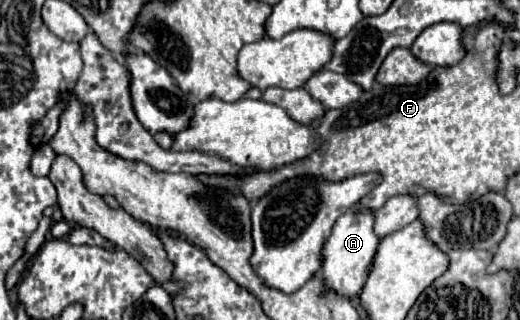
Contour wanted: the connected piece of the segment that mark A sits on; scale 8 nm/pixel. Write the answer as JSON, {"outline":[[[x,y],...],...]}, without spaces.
{"outline":[[[351,208],[347,210],[335,224],[329,240],[323,246],[323,268],[321,268],[321,276],[327,282],[327,286],[331,290],[335,290],[337,294],[351,298],[355,294],[361,292],[361,288],[367,282],[367,274],[373,266],[373,258],[375,258],[375,250],[379,246],[379,236],[373,230],[375,224],[375,212],[373,210],[359,210],[359,208]]]}

